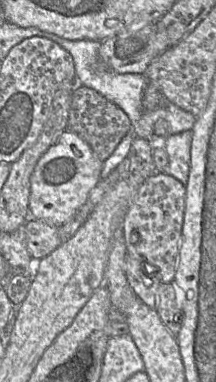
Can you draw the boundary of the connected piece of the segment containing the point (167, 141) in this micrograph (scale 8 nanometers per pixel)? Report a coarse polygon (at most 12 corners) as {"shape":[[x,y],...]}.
{"shape":[[191,131],[161,140],[166,173],[184,186],[189,177]]}

